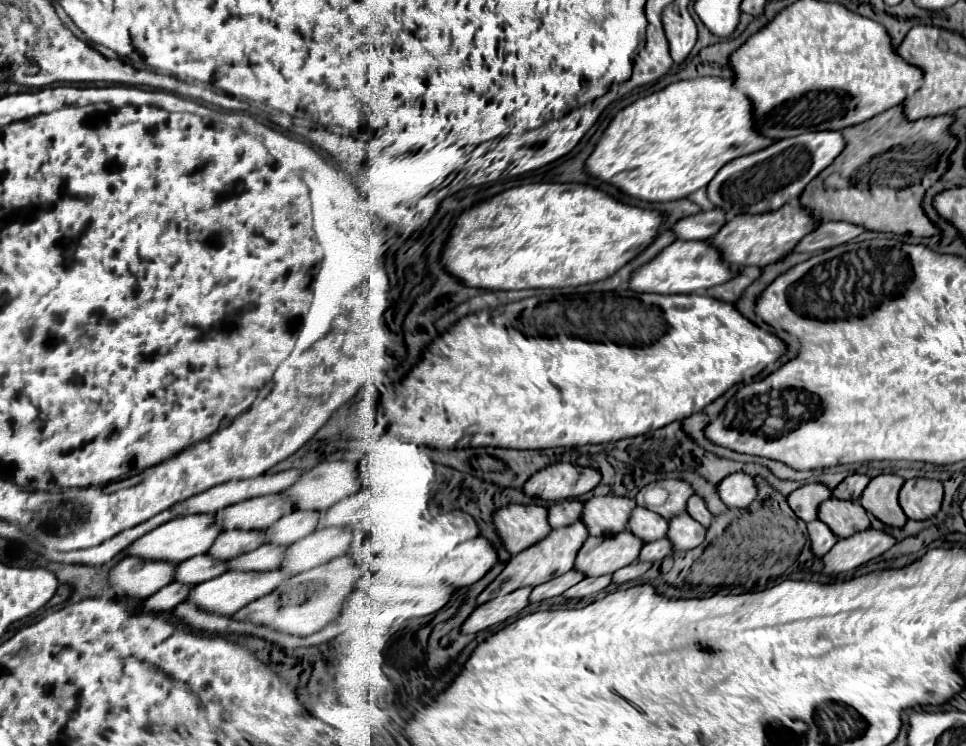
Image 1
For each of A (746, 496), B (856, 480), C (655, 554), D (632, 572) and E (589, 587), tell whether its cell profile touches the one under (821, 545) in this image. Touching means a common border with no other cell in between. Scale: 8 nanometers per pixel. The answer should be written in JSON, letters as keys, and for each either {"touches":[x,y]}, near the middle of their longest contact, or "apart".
{"A":"apart","B":"apart","C":"apart","D":"apart","E":"apart"}

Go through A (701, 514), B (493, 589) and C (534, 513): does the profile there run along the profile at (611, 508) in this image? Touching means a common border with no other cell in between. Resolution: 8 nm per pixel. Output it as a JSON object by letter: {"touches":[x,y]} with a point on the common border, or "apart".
{"A":"apart","B":{"touches":[584,525]},"C":"apart"}

